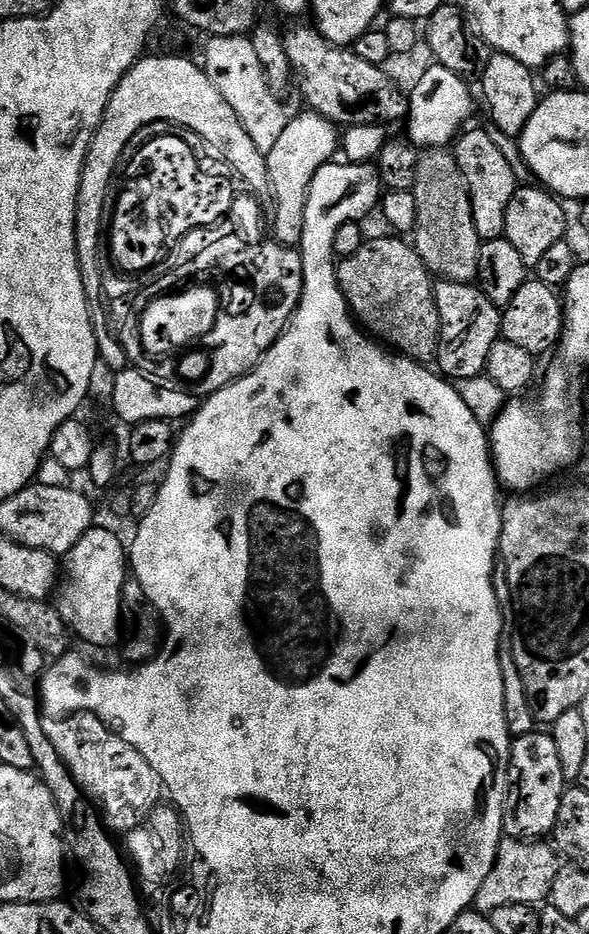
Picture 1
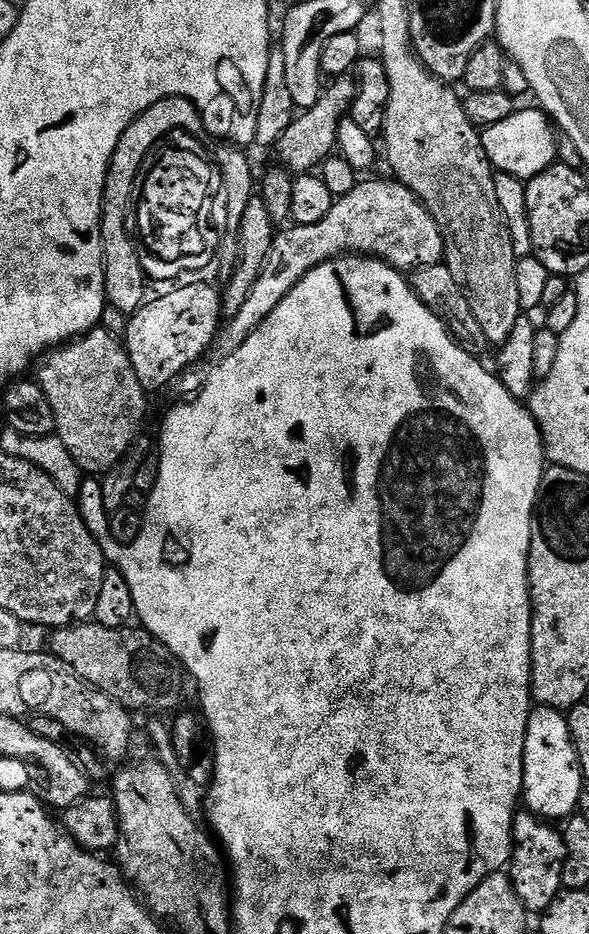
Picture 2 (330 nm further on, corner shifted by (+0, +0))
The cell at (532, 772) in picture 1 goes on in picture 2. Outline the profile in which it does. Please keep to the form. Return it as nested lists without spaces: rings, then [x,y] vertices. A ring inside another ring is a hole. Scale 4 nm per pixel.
[[[529,810],[517,811],[512,820],[512,859],[510,875],[518,898],[530,914],[539,914],[554,902],[564,888],[562,866],[566,862],[564,833],[546,819],[541,819]]]

